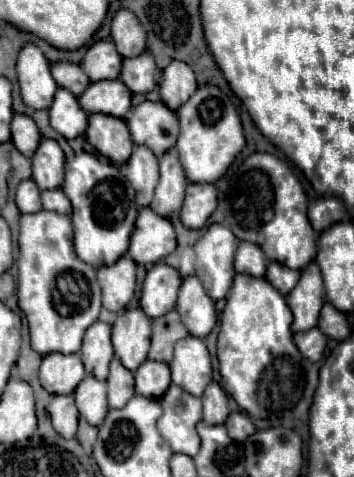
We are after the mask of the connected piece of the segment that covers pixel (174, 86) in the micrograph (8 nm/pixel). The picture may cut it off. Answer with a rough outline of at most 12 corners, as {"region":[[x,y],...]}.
{"region":[[172,61],[162,73],[162,103],[178,111],[196,91],[194,71]]}

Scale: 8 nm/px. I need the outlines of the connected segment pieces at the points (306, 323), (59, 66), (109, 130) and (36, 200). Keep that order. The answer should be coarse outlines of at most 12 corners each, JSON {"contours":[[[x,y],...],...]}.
{"contours":[[[318,265],[302,269],[286,297],[294,315],[292,331],[316,327],[324,305]],[[68,61],[52,63],[58,87],[78,95],[90,85],[82,67]],[[88,117],[86,139],[112,163],[132,155],[118,117]],[[28,179],[16,189],[16,205],[22,213],[42,209],[40,189]]]}

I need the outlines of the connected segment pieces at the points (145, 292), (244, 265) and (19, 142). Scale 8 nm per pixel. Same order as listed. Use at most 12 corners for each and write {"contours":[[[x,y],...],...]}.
{"contours":[[[166,263],[148,269],[140,307],[148,317],[174,309],[182,283]],[[240,241],[236,273],[264,277],[268,259],[258,245]],[[14,115],[12,143],[32,157],[40,131],[28,115]]]}

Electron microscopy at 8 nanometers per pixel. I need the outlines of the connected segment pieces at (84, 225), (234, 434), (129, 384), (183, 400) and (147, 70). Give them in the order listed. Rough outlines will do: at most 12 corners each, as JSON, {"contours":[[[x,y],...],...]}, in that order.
{"contours":[[[110,163],[64,165],[74,249],[112,265],[128,249],[138,205]],[[230,413],[224,425],[234,441],[256,433],[246,413]],[[110,363],[108,405],[122,409],[134,395],[134,375]],[[170,385],[160,405],[160,435],[174,453],[200,449],[202,401]],[[152,53],[122,59],[120,79],[132,93],[156,87]]]}

